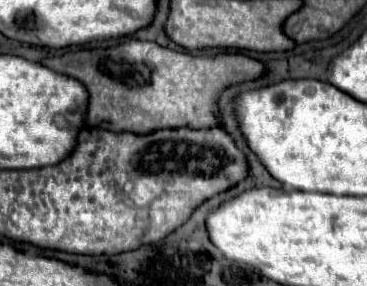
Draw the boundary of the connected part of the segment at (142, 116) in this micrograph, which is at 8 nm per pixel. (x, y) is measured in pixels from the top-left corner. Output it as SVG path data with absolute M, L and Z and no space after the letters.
M136 39L110 49L78 49L42 63L86 83L90 91L88 125L116 133L130 131L136 135L170 127L220 127L216 105L220 93L234 83L256 81L266 73L266 67L260 61L240 53L198 57Z

